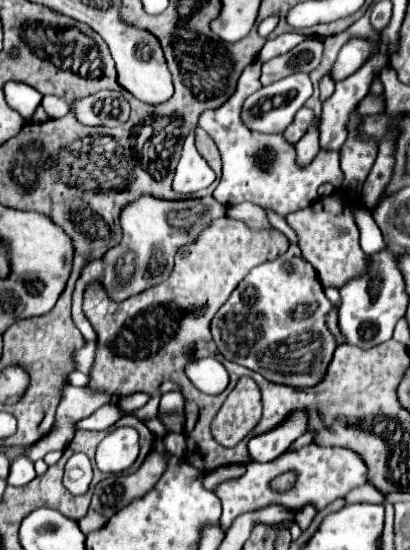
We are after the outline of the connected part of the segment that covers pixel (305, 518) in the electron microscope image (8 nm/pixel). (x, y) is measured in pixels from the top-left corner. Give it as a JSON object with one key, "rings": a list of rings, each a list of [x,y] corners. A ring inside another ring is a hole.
{"rings":[[[309,503],[307,507],[303,507],[303,509],[299,509],[299,511],[297,511],[295,521],[301,525],[301,529],[307,529],[307,527],[309,527],[309,523],[311,523],[311,519],[315,517],[315,513],[317,513],[317,509],[315,509],[315,507],[311,507],[311,503]]]}

